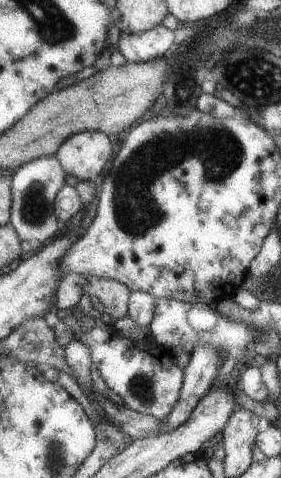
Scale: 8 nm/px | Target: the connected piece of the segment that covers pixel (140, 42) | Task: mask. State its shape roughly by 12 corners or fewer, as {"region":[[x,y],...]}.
{"region":[[175,30],[122,31],[118,48],[127,62],[168,55]]}

